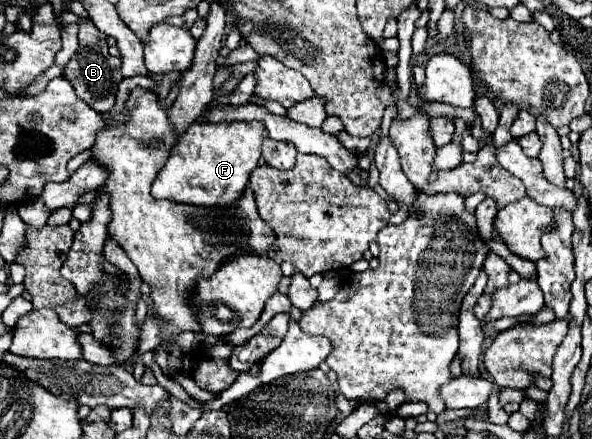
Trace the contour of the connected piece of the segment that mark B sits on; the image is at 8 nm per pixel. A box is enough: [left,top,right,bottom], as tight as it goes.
[62,17,122,113]

